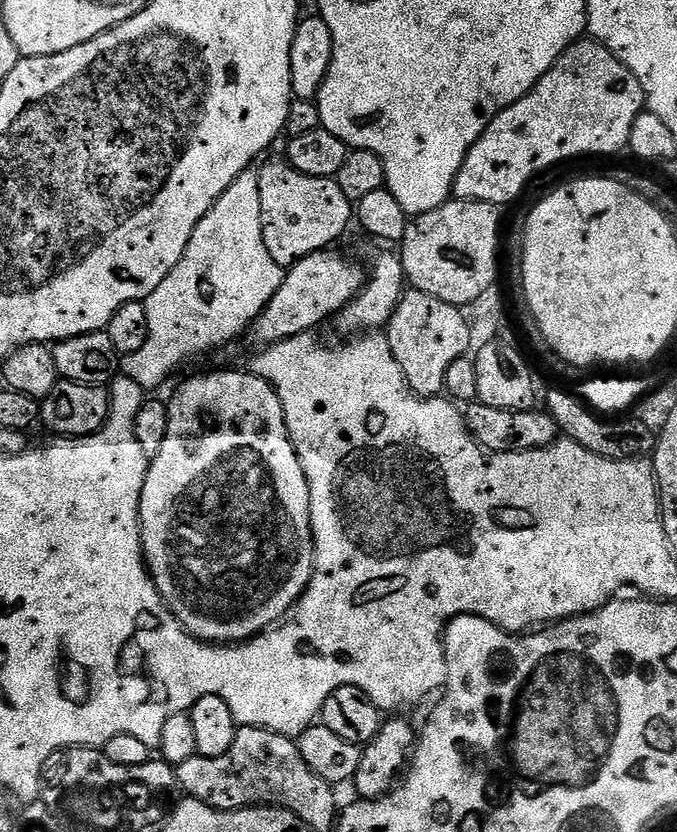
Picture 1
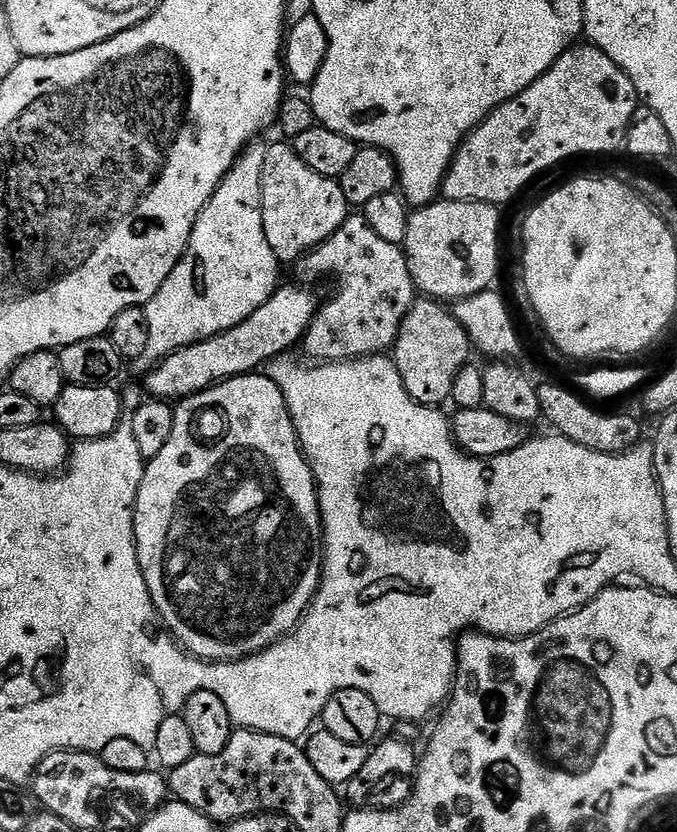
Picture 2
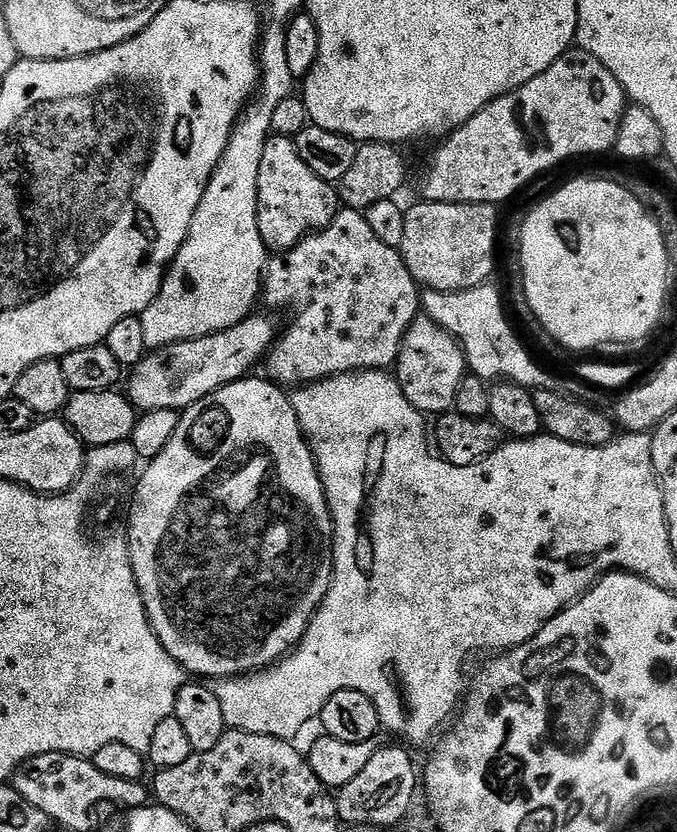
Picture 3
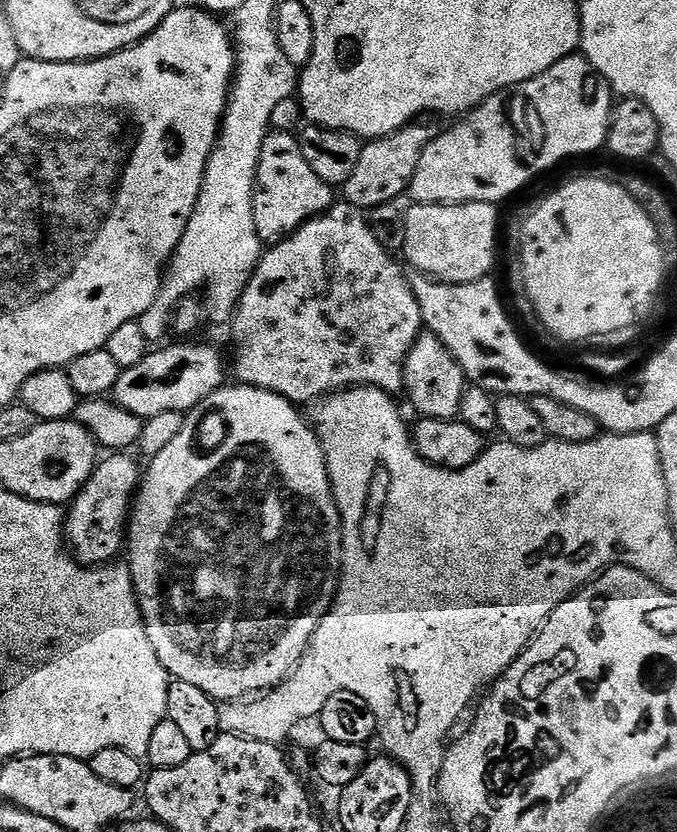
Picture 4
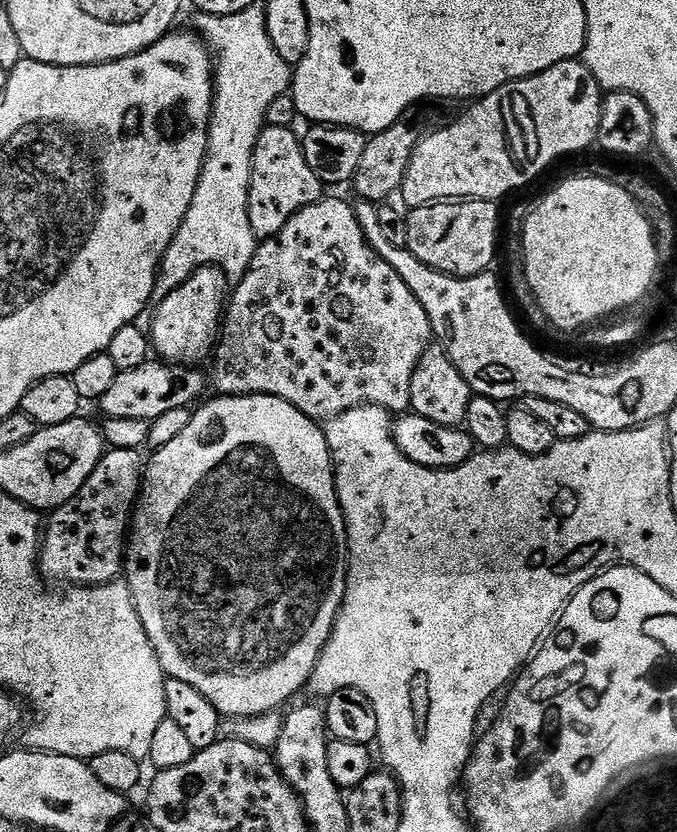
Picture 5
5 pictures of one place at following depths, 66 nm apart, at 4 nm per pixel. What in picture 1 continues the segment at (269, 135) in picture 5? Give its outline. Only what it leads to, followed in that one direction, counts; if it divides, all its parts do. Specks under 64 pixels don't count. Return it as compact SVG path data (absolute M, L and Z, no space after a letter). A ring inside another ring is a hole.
M284 158L267 160L258 168L262 242L266 242L270 258L274 258L280 268L287 270L310 254L331 249L335 245L332 243L347 230L348 223L353 223L354 204L346 198L346 194L342 194L335 179L302 174Z

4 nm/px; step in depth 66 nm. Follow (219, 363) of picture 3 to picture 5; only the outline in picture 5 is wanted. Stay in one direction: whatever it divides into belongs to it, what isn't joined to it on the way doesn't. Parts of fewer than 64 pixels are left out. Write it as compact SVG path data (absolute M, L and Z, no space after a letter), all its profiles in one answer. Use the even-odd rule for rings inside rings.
M149 362L138 366L138 370L117 372L110 390L106 390L106 394L102 394L98 401L98 408L101 408L105 412L103 415L110 420L142 418L149 422L162 418L162 414L167 414L170 410L192 408L205 395L203 392L204 384L206 388L206 376L205 373L203 376L200 370L199 367L187 364Z

